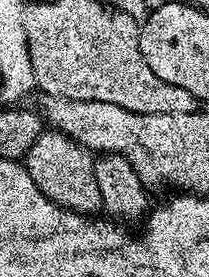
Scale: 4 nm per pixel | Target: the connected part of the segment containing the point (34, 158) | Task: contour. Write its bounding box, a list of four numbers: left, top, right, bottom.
[23,128,102,216]

